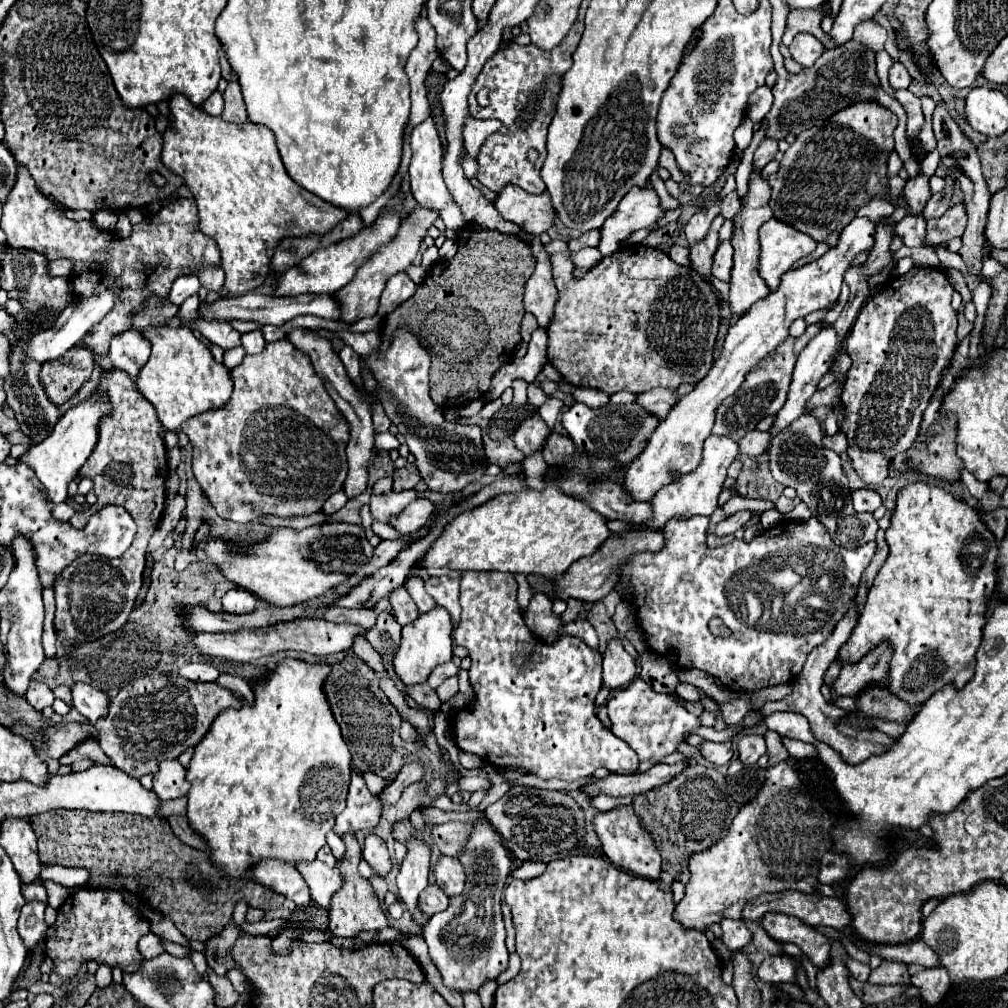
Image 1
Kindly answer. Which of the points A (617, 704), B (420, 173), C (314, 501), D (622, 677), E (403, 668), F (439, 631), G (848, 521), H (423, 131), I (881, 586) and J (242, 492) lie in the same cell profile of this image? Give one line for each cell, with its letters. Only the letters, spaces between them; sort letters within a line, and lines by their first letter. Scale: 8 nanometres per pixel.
A
B H
C J
D
E F
G
I

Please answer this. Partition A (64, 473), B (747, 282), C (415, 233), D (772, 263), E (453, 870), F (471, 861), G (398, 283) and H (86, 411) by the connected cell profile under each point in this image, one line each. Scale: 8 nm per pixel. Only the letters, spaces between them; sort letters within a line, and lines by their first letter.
A H
B
C
D
E
F
G

